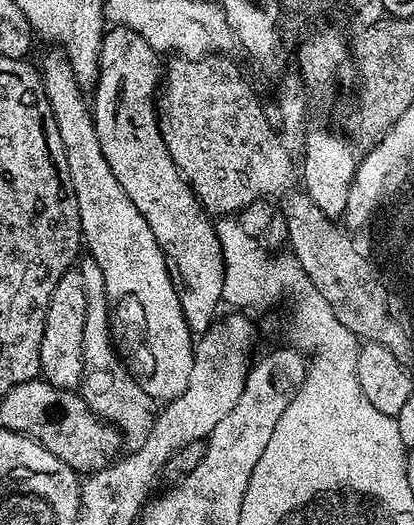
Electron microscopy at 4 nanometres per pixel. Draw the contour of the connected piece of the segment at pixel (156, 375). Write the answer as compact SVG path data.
M53 52L44 55L41 76L49 107L53 107L53 119L57 119L57 131L61 131L61 143L65 143L69 179L73 179L77 195L83 245L97 267L101 267L108 294L115 299L131 297L141 303L151 365L151 374L142 378L143 389L156 403L166 403L177 399L177 395L189 387L196 338L185 319L185 311L179 302L180 290L169 272L169 262L163 249L149 223L145 223L145 215L133 207L133 199L129 199L121 183L117 183L117 175L113 175L101 151L92 106L88 98L87 101L83 98L84 90L74 77L73 67L62 52Z

